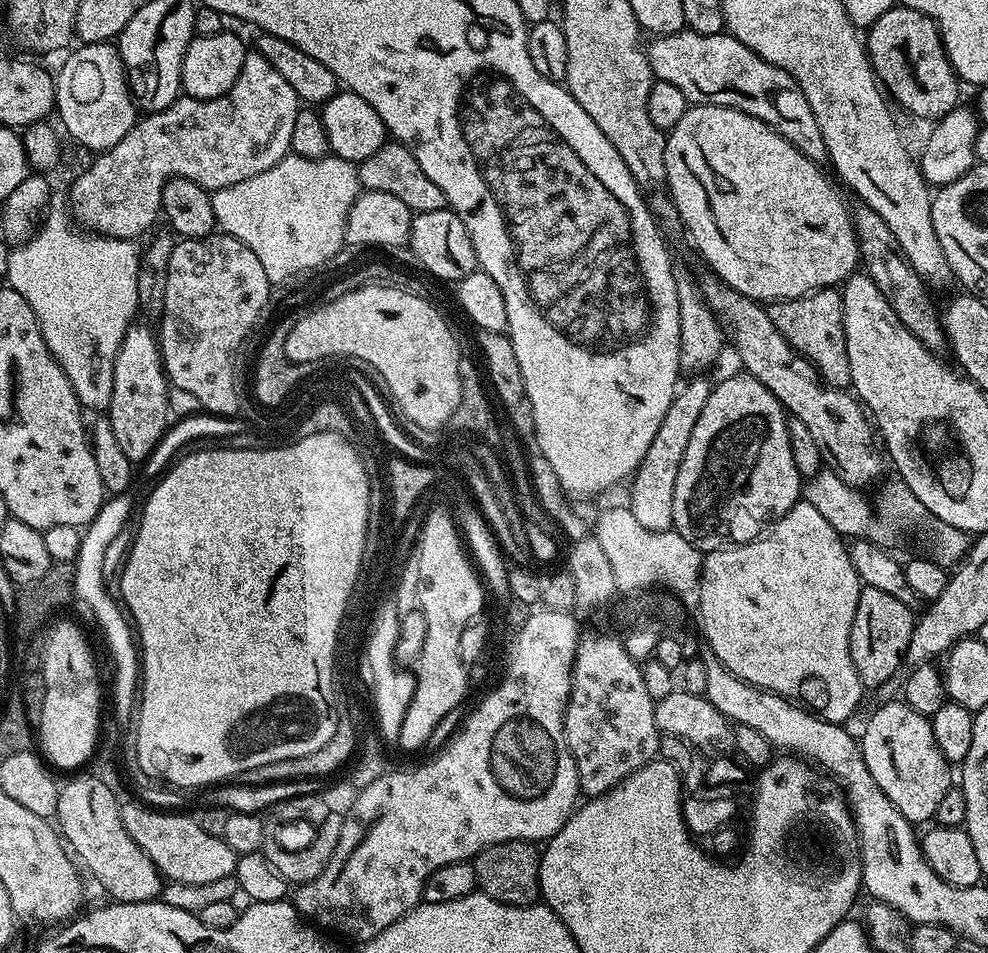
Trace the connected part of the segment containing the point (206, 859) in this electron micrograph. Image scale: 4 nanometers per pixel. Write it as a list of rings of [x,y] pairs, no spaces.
[[[144,802],[137,803],[121,803],[122,826],[126,826],[126,834],[130,834],[130,838],[138,844],[146,858],[154,862],[154,866],[165,881],[173,880],[176,884],[216,884],[227,876],[229,879],[235,873],[238,854],[230,850],[223,836],[206,834],[206,830],[202,830],[192,821],[191,815],[179,816],[181,813],[176,810],[157,810]]]

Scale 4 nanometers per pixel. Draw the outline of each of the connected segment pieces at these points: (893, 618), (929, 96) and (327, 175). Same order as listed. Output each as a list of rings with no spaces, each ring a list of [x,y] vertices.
[[[861,587],[858,610],[854,610],[854,626],[850,626],[850,658],[865,689],[883,689],[884,683],[897,675],[900,663],[905,663],[916,621],[913,609],[902,606],[894,594]]]
[[[893,6],[867,29],[866,47],[876,79],[886,85],[887,95],[910,115],[935,122],[961,103],[962,81],[948,61],[938,26],[926,14]]]
[[[287,155],[270,170],[246,178],[234,186],[217,188],[211,193],[212,209],[216,223],[227,235],[238,238],[254,250],[262,270],[266,270],[269,285],[297,272],[311,273],[311,268],[320,268],[324,263],[335,261],[340,249],[345,247],[344,231],[350,206],[354,206],[362,189],[357,165],[351,160],[343,160],[334,155],[323,156],[317,160]]]

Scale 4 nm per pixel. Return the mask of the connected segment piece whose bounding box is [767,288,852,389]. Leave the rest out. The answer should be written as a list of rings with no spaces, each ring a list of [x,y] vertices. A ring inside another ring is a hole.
[[[819,288],[793,300],[777,300],[767,305],[770,322],[778,326],[782,338],[790,342],[820,371],[820,378],[830,388],[847,389],[852,383],[846,358],[846,334],[842,322],[842,298],[836,288]]]

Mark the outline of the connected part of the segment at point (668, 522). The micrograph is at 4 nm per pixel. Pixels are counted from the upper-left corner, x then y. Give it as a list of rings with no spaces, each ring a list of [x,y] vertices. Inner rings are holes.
[[[704,378],[689,379],[692,381],[685,388],[683,385],[673,395],[670,410],[666,410],[666,414],[660,417],[658,434],[654,434],[654,442],[650,442],[650,450],[646,450],[642,462],[634,469],[634,475],[631,477],[632,501],[630,501],[630,507],[634,518],[638,518],[638,523],[646,526],[646,530],[667,532],[672,528],[674,482],[678,482],[682,454],[686,454],[686,446],[690,446],[690,434],[694,434],[694,426],[698,422],[698,418],[702,418],[706,398],[710,398],[714,387],[713,381],[700,379]]]

